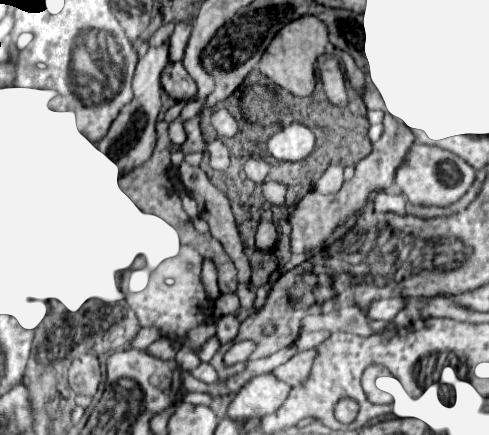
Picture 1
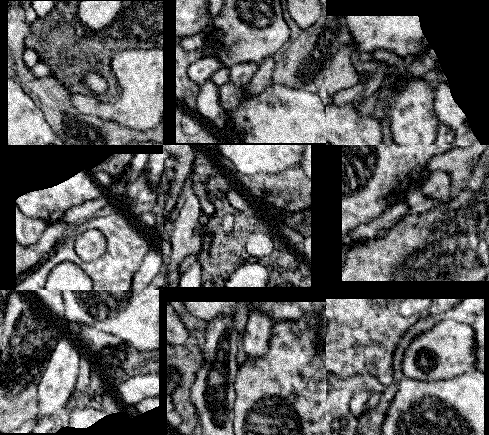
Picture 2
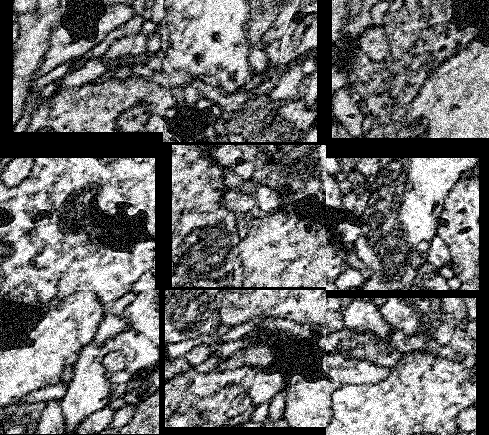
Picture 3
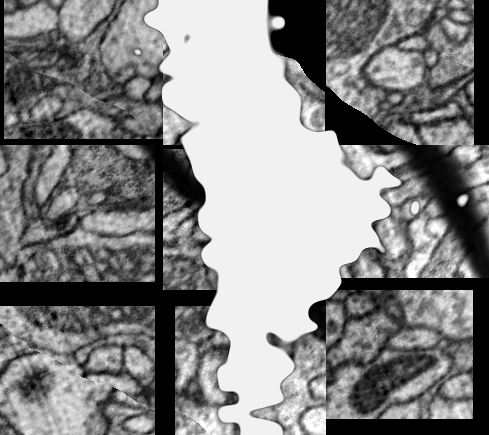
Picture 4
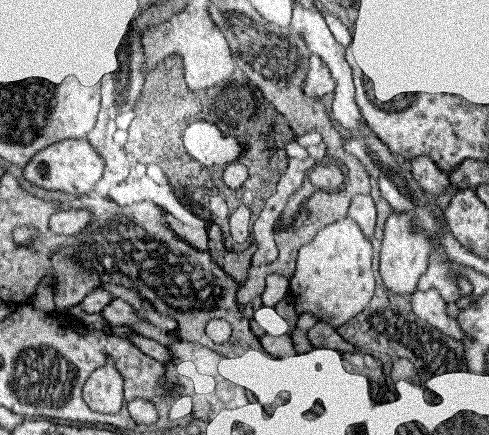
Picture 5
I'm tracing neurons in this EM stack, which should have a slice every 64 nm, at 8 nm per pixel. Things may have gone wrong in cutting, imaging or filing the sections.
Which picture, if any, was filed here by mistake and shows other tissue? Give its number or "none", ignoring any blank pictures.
3

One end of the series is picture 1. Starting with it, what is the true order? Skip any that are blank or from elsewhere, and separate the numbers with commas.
1, 2, 5, 4

